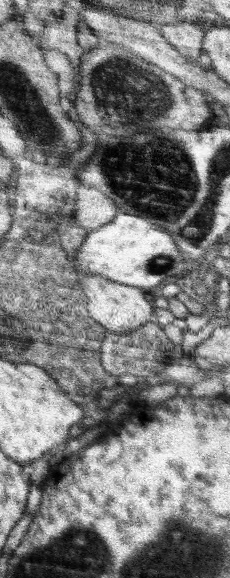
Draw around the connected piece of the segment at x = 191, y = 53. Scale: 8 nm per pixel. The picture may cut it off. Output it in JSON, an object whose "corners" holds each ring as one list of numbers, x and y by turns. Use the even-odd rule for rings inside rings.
{"corners":[[173,22,160,29,163,38,189,61,197,61,201,54,204,32,197,24]]}

